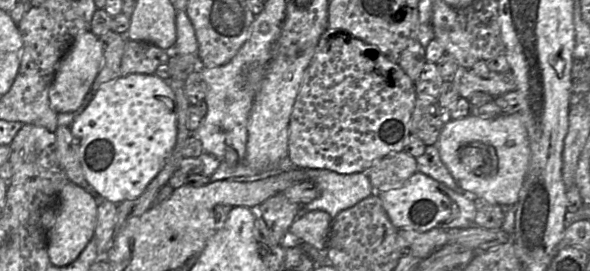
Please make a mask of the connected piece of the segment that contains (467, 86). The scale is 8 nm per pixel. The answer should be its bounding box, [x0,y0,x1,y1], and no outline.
[452,60,516,99]

